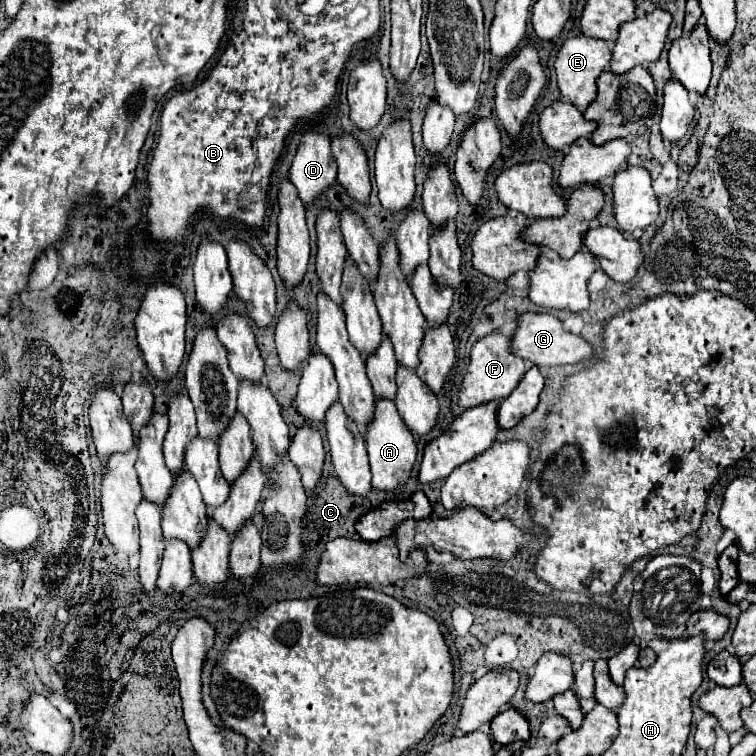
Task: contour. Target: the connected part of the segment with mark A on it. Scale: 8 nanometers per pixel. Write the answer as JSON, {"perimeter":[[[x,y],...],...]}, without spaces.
{"perimeter":[[[375,399],[375,411],[373,419],[367,423],[365,443],[367,443],[369,467],[373,473],[373,487],[377,491],[393,491],[395,487],[401,487],[411,475],[413,463],[417,459],[417,445],[413,433],[407,429],[403,417],[399,415],[391,399]]]}

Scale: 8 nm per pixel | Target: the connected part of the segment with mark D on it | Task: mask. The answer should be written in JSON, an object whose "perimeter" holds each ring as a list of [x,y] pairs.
{"perimeter":[[[307,131],[297,147],[289,177],[299,191],[303,203],[315,201],[337,179],[337,163],[331,155],[331,141],[327,133]]]}

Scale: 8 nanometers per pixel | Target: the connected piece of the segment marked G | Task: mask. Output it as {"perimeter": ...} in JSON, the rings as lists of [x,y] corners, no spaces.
{"perimeter":[[[523,313],[517,319],[517,329],[511,337],[511,351],[525,359],[531,361],[537,367],[545,365],[569,365],[569,363],[579,363],[587,361],[593,357],[593,349],[589,343],[585,343],[579,335],[573,335],[561,327],[561,321],[549,313]]]}

